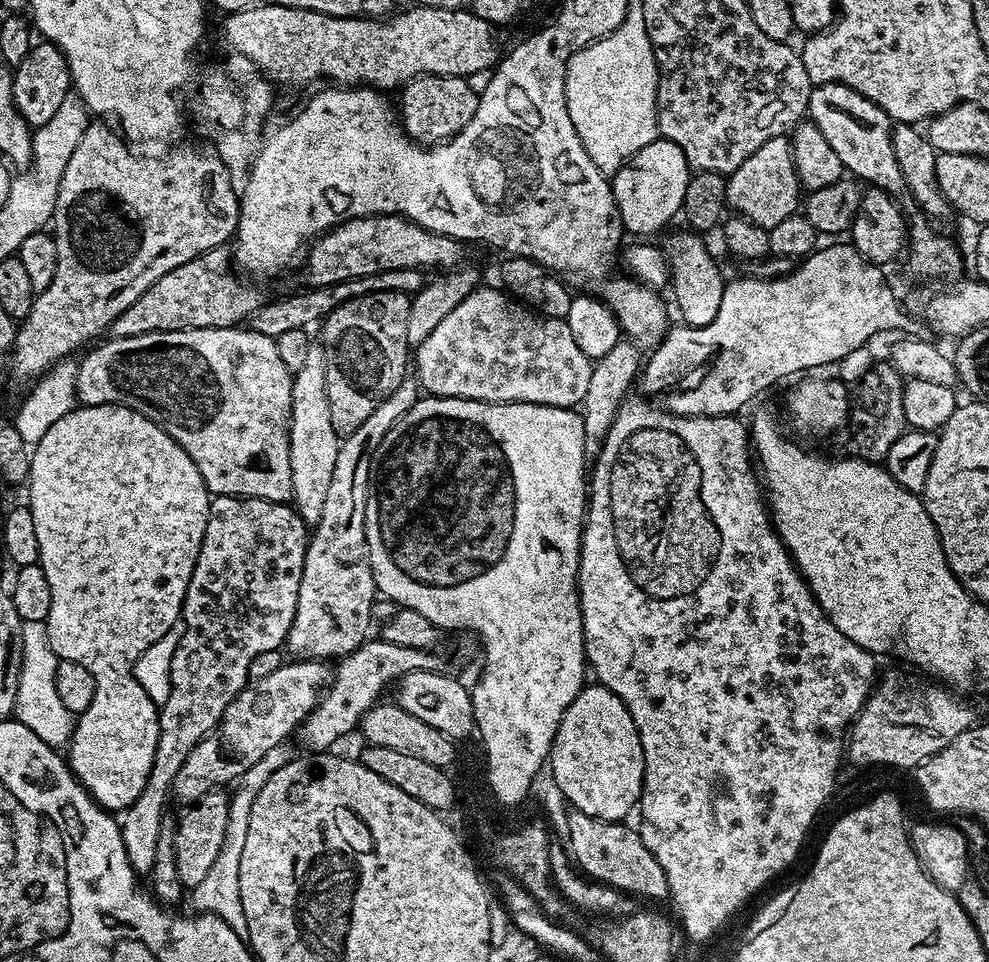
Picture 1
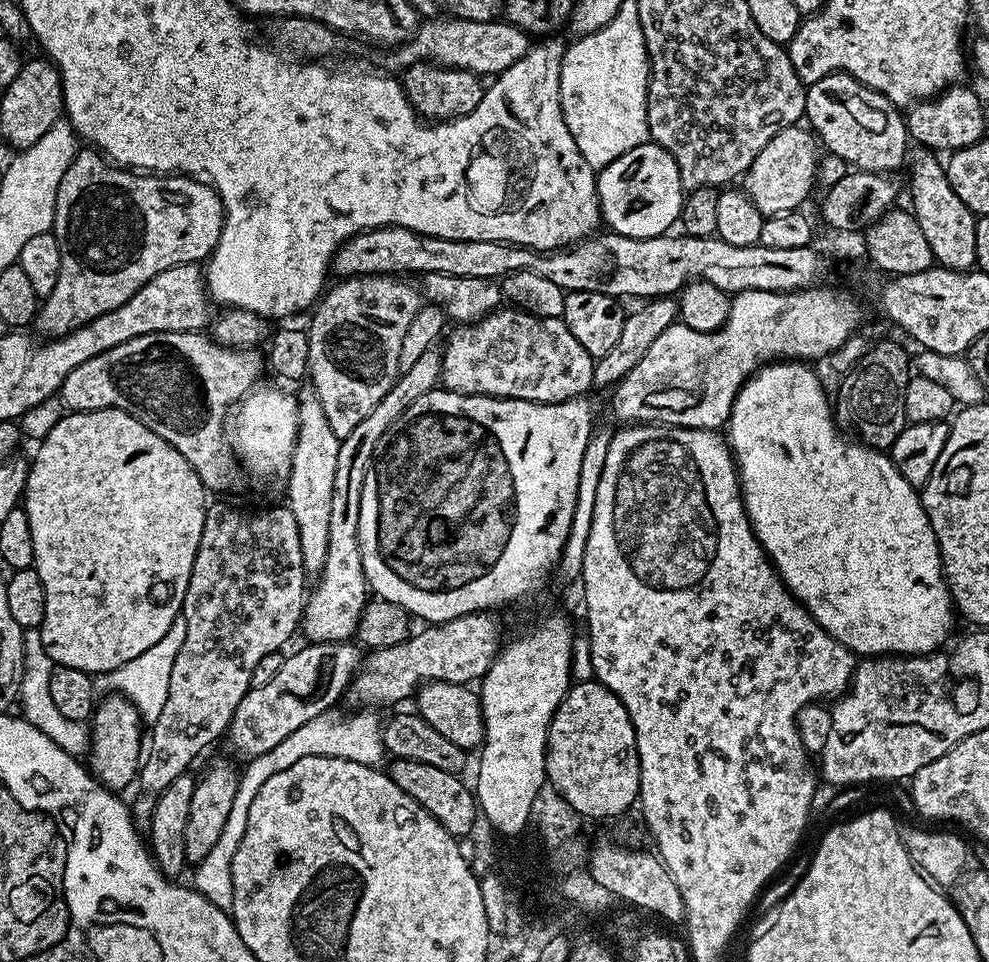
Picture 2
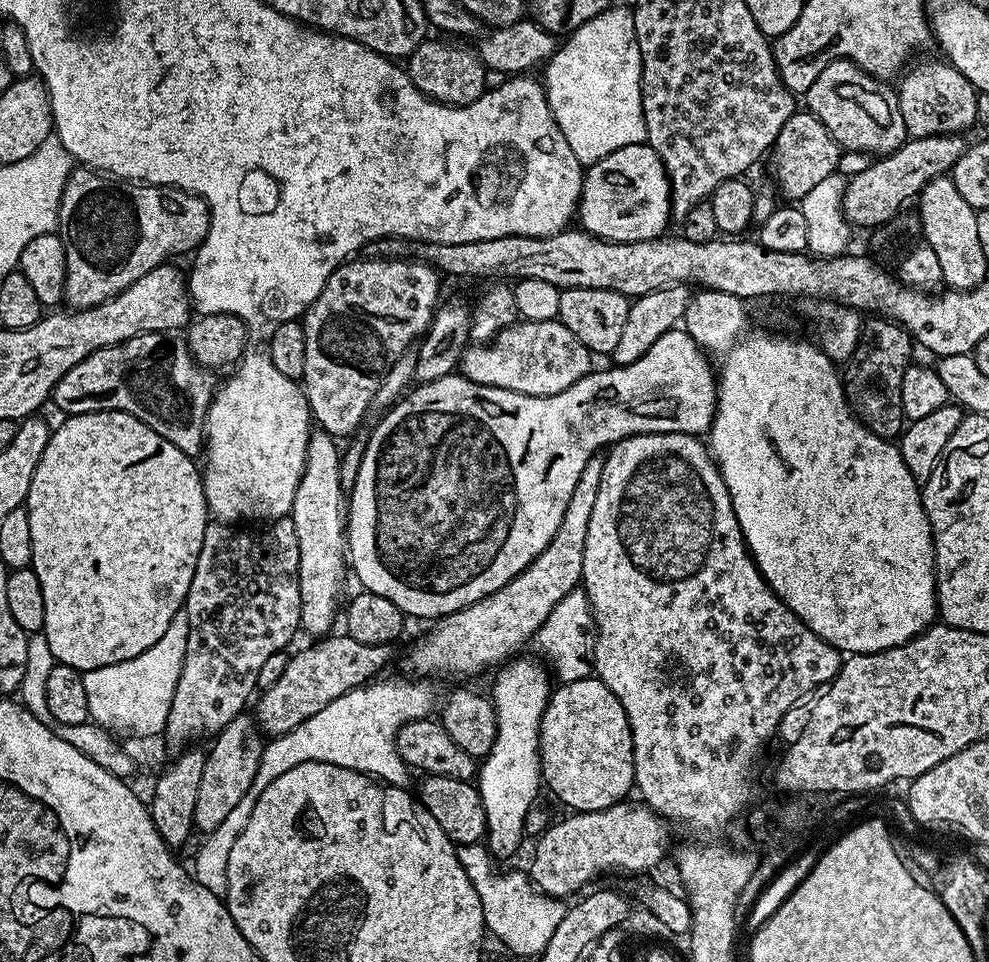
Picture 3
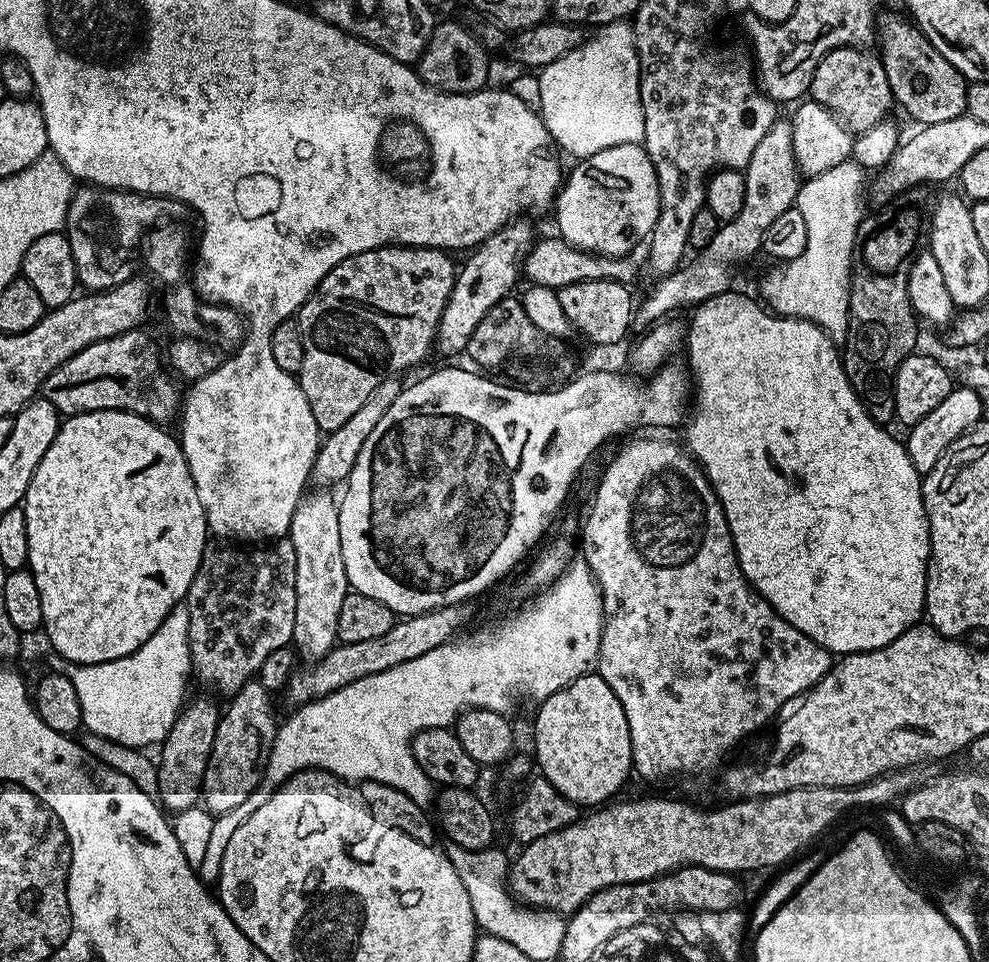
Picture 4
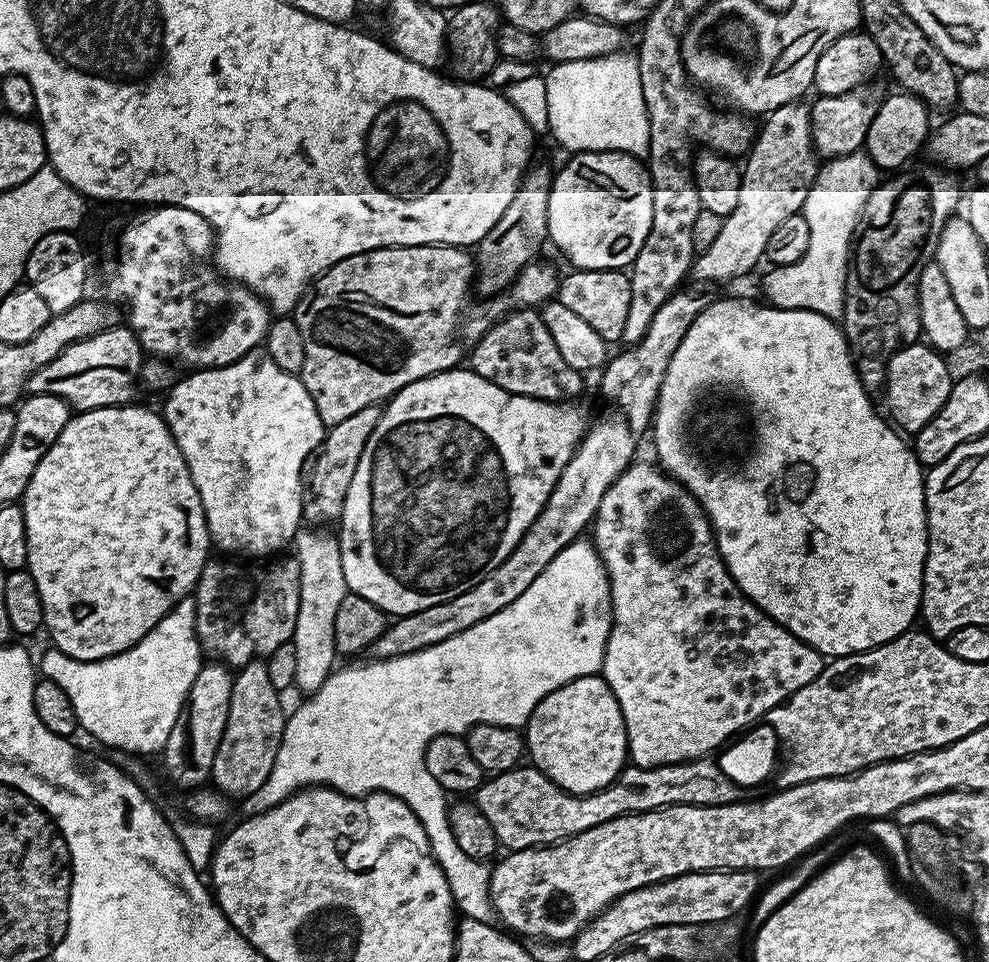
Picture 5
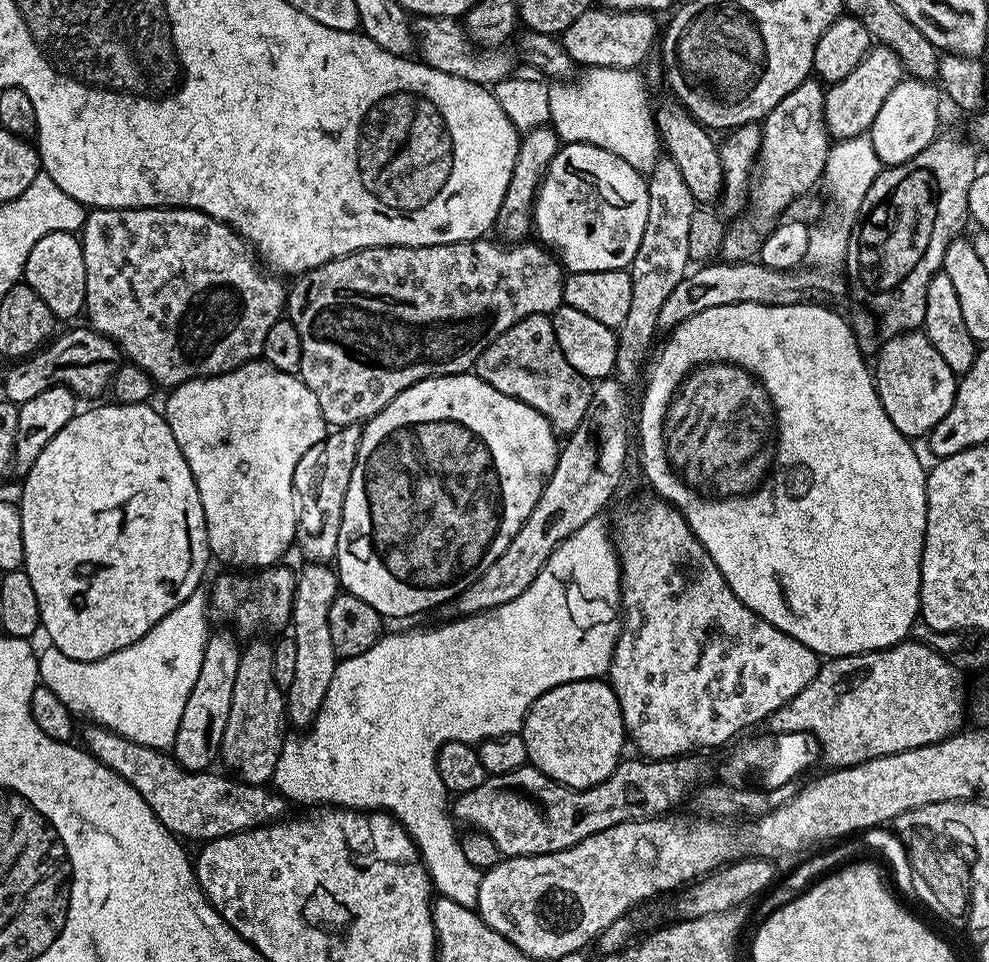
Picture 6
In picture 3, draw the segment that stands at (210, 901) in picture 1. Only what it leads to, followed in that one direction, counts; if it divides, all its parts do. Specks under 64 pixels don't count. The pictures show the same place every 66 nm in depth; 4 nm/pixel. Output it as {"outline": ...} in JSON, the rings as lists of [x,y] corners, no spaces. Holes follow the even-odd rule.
{"outline":[[[420,678],[413,679],[413,684],[408,680],[383,680],[369,682],[363,688],[355,688],[342,694],[342,698],[334,698],[334,702],[330,702],[330,706],[325,706],[324,709],[318,710],[318,714],[306,718],[306,722],[294,726],[294,730],[281,736],[273,736],[265,743],[262,758],[258,762],[258,774],[254,774],[254,782],[250,786],[250,790],[246,790],[246,794],[242,794],[242,799],[234,805],[234,810],[230,810],[230,815],[218,825],[218,830],[207,833],[203,837],[204,841],[201,842],[200,849],[196,852],[196,861],[190,864],[190,875],[198,882],[198,886],[206,886],[206,890],[210,890],[210,894],[215,896],[227,897],[226,866],[230,866],[230,850],[234,847],[234,842],[238,842],[238,834],[242,834],[242,830],[246,830],[246,822],[250,822],[250,814],[254,814],[254,806],[258,802],[262,790],[266,790],[266,786],[270,786],[270,782],[274,782],[274,778],[282,778],[282,774],[286,774],[286,770],[294,770],[294,766],[302,766],[302,762],[326,762],[334,766],[349,768],[355,772],[363,772],[365,776],[375,778],[388,786],[407,785],[410,769],[398,752],[396,735],[408,720],[423,720],[433,715],[432,688],[428,682]]]}

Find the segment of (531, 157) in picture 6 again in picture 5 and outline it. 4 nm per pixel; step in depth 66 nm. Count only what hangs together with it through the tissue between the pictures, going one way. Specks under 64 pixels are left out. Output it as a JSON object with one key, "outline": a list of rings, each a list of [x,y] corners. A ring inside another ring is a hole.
{"outline":[[[533,163],[520,180],[518,190],[506,206],[506,214],[494,222],[494,230],[486,234],[474,248],[474,280],[485,292],[485,297],[492,298],[503,293],[525,266],[533,263],[543,250],[548,238],[548,203],[552,189],[554,168],[548,164]]]}

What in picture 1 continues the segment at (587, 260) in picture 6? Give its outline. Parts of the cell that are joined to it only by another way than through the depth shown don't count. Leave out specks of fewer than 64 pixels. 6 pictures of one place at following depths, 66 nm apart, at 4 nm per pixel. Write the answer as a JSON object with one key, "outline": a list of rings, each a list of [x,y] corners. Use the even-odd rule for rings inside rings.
{"outline":[[[658,138],[650,146],[642,146],[617,172],[611,173],[610,183],[620,220],[629,233],[637,232],[637,237],[648,238],[651,232],[664,228],[672,219],[677,219],[686,198],[686,186],[690,169],[686,154],[674,146],[674,142]]]}

